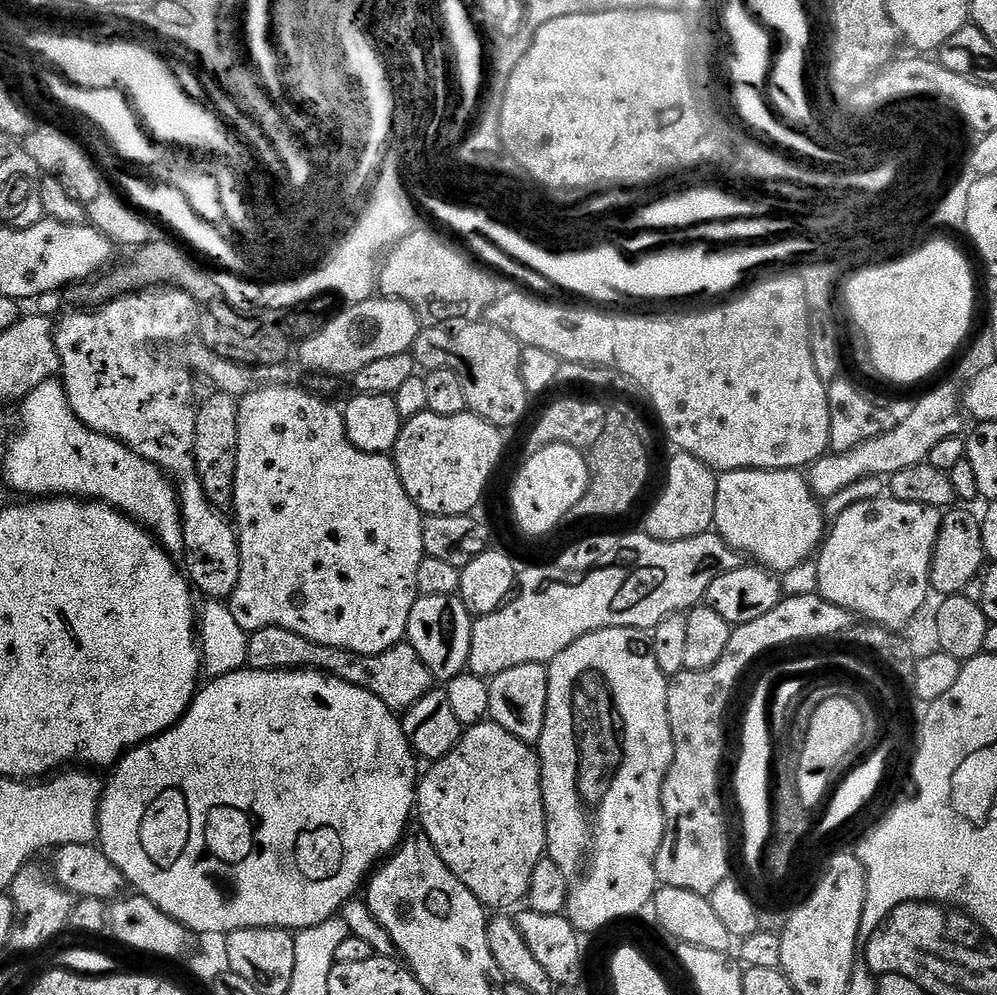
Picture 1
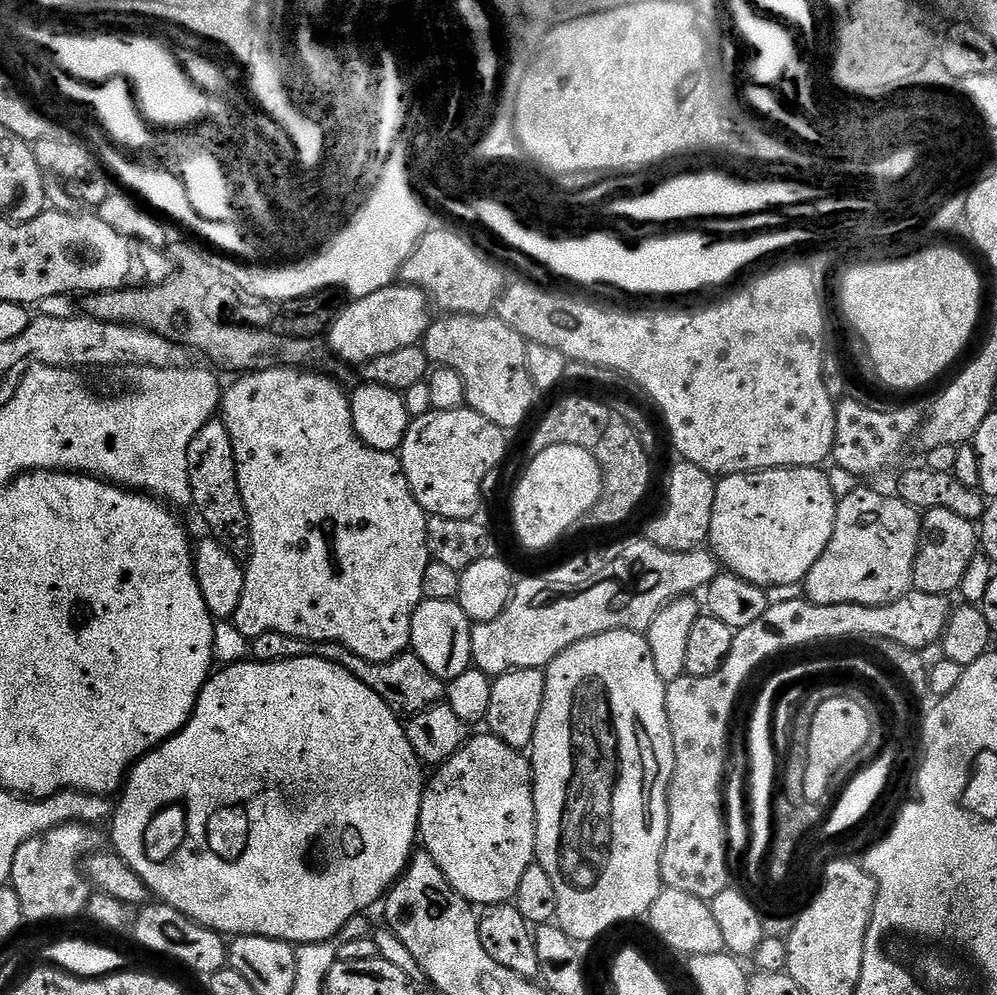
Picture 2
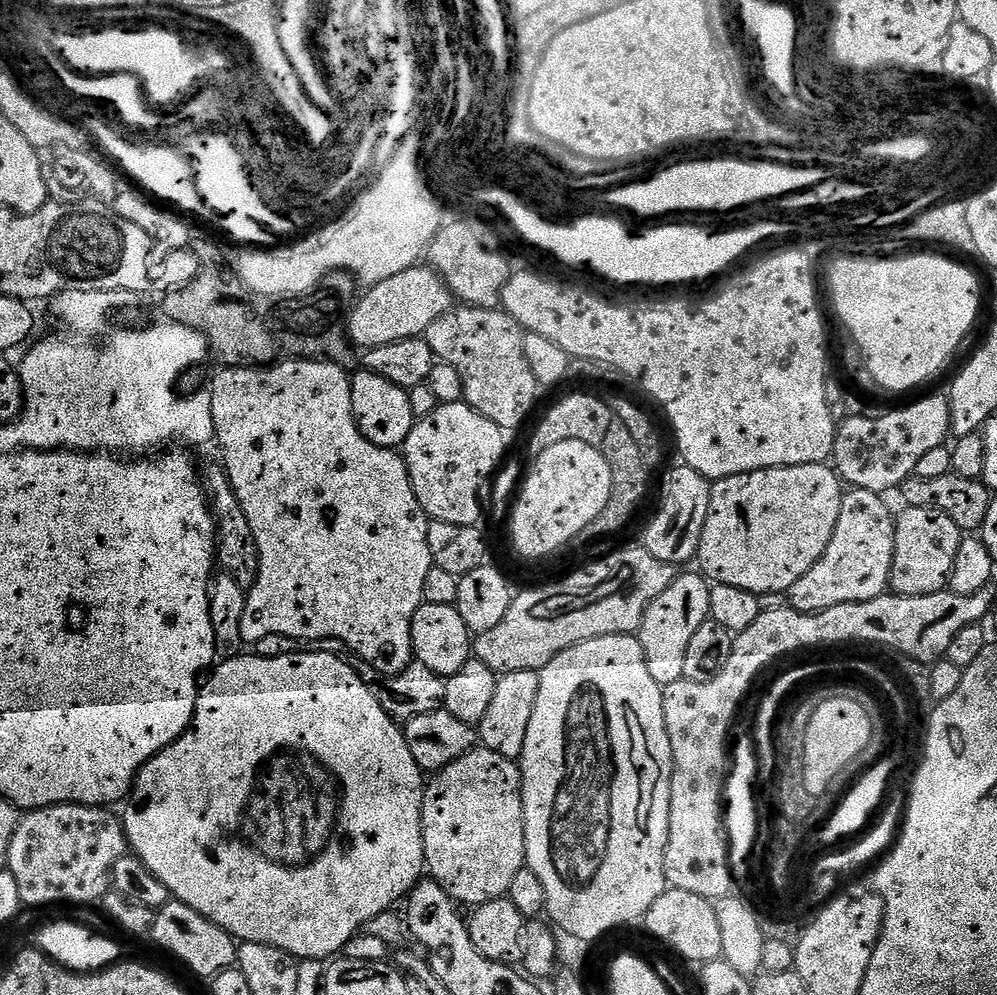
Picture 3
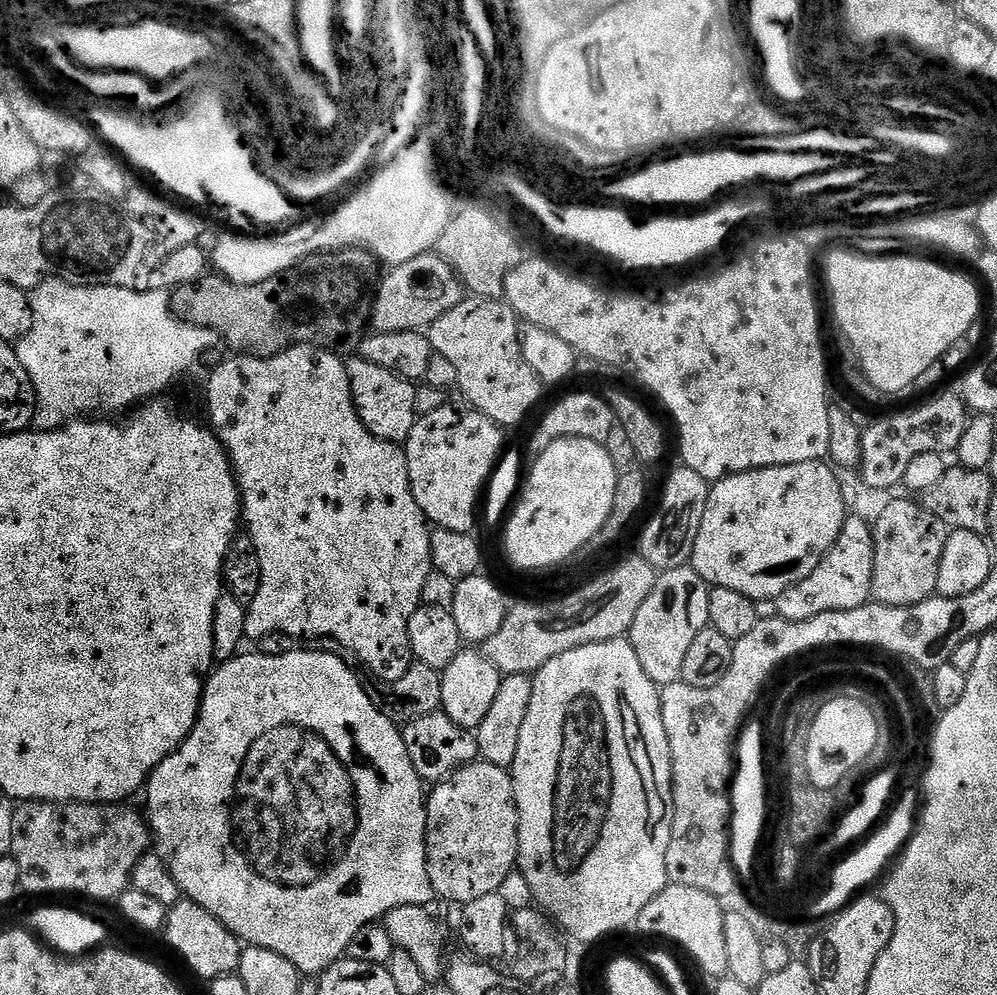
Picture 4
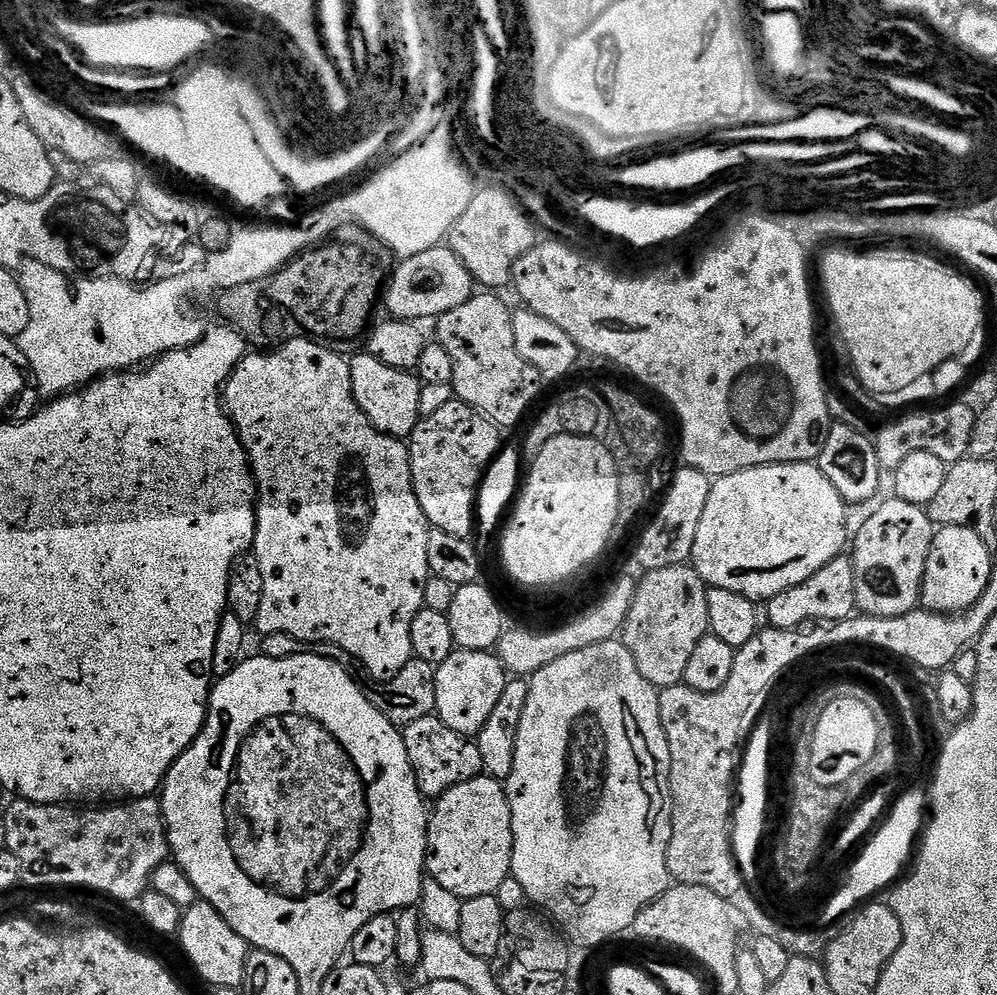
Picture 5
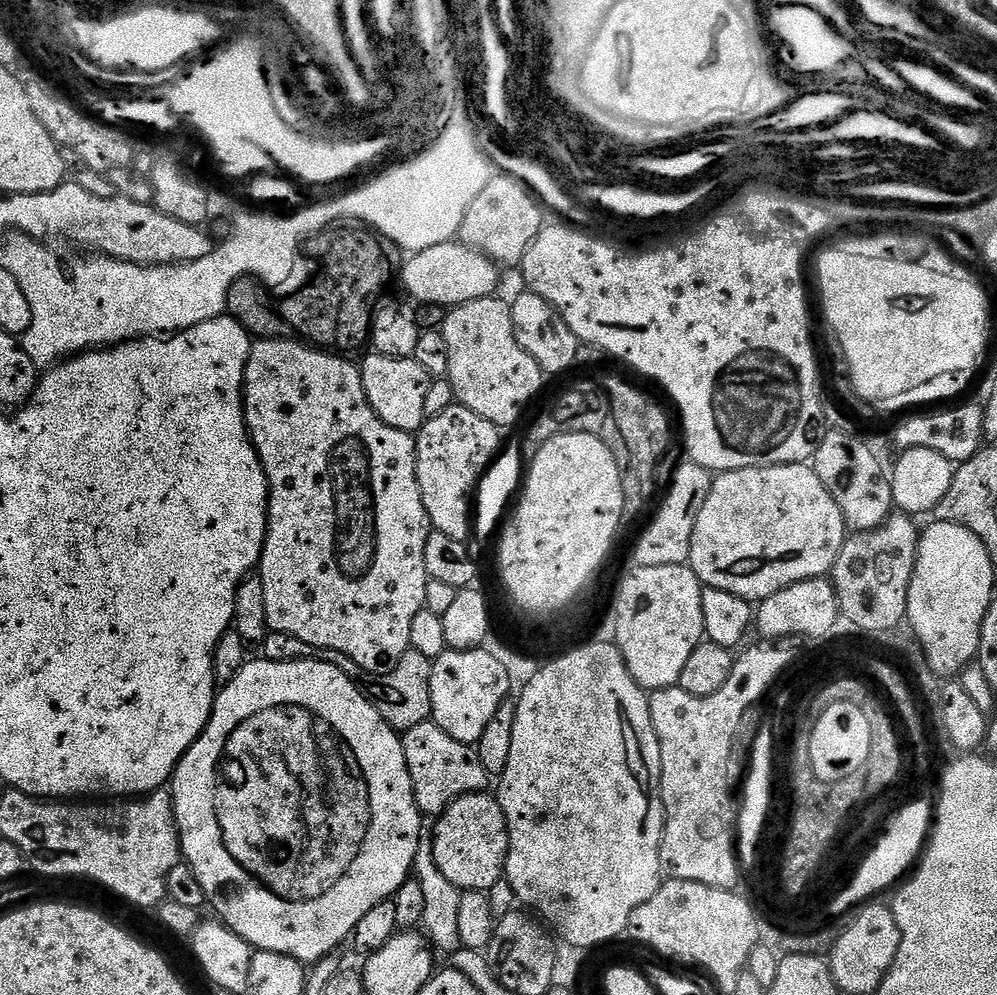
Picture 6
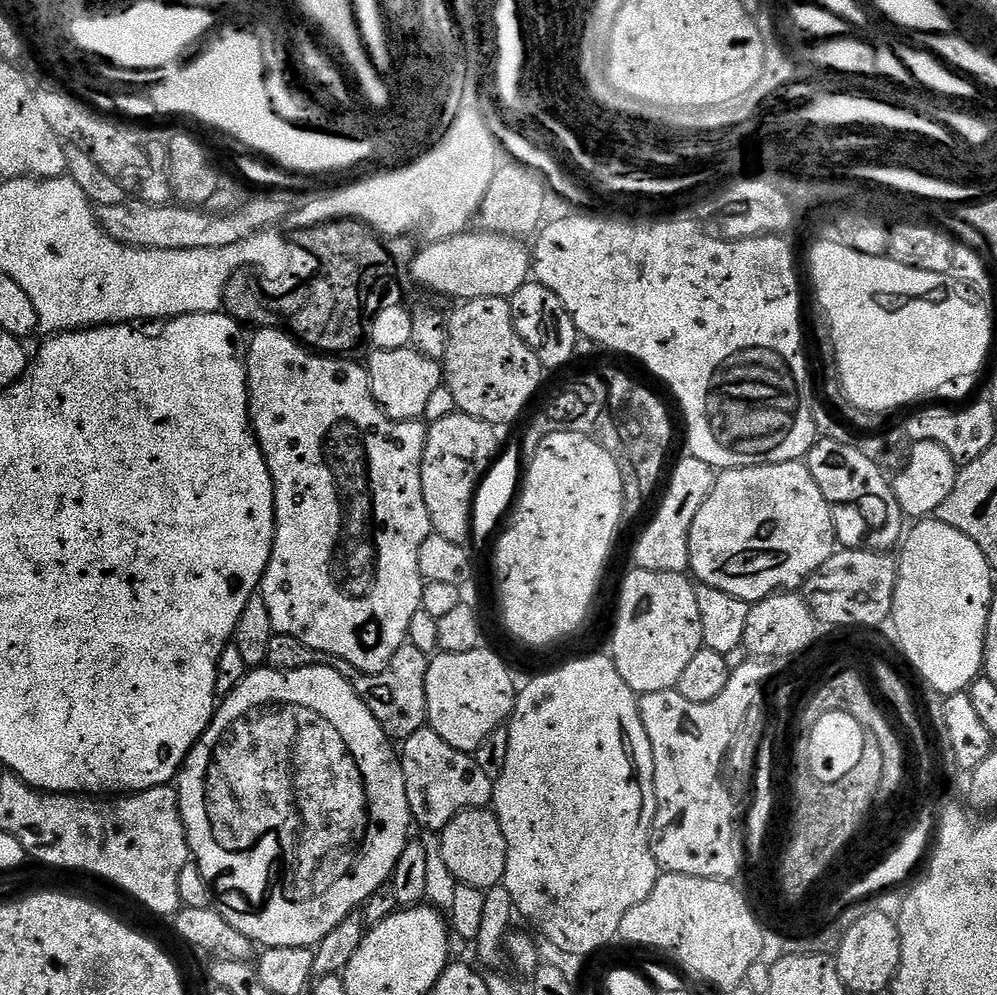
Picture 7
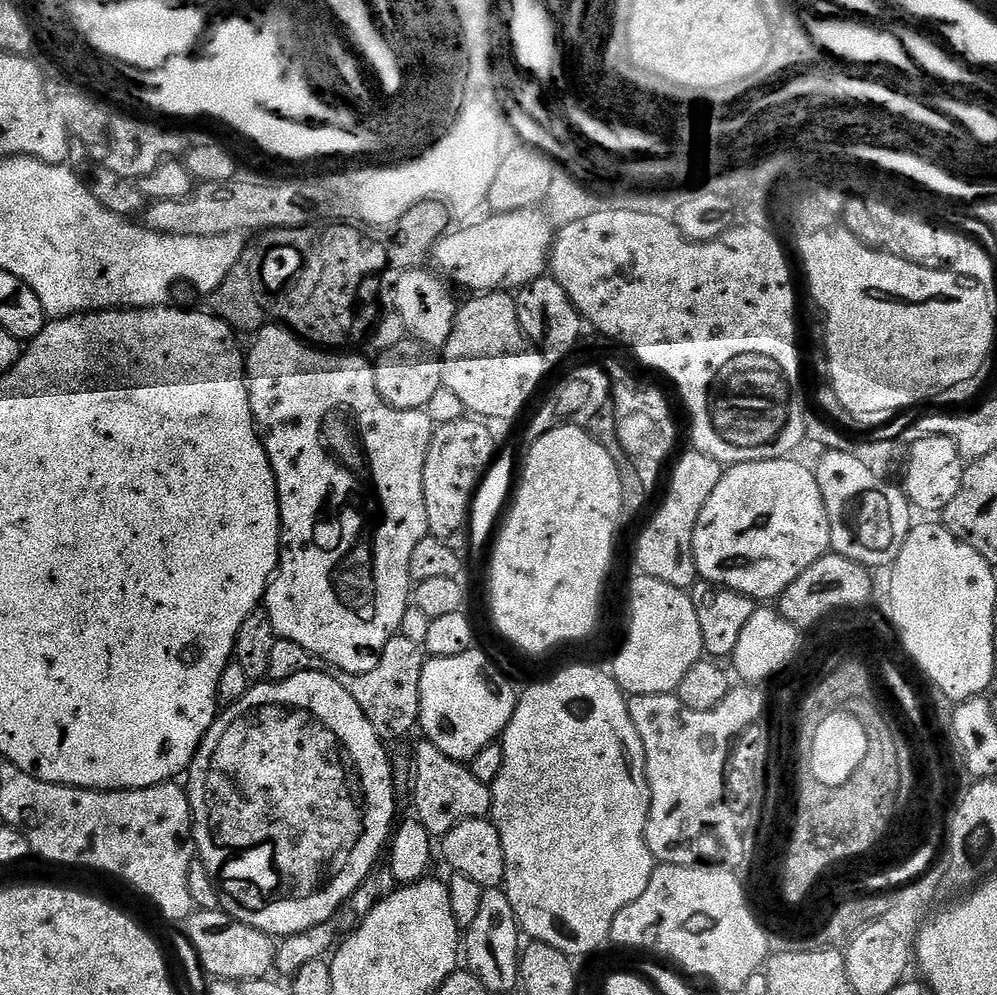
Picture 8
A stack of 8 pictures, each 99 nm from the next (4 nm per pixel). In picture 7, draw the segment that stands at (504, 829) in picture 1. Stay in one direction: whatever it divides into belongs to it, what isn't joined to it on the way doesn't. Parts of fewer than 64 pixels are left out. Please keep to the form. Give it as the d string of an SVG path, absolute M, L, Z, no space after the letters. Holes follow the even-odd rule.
M471 808L455 816L439 833L443 861L458 884L481 890L497 887L506 870L506 838L495 811Z

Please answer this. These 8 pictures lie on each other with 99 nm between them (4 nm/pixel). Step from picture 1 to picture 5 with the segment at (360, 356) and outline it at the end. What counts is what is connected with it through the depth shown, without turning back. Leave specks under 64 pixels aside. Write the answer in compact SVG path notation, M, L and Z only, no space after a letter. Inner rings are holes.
M437 246L431 248L430 250L426 250L422 254L418 254L417 256L410 256L408 257L408 261L402 264L402 266L398 266L394 273L392 273L390 279L387 281L386 284L386 294L388 290L388 312L387 315L389 317L395 318L397 320L411 320L413 322L425 322L424 320L431 321L433 318L439 318L441 316L445 316L447 312L450 310L454 310L454 306L462 306L462 302L466 302L469 300L472 295L474 294L474 281L472 279L472 275L468 273L466 270L466 266L462 261L453 254L451 248L447 246Z

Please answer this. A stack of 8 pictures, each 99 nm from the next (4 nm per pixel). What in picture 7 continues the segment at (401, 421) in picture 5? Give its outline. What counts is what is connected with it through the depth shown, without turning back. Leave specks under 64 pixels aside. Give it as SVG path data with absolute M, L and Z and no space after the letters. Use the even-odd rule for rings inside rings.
M415 347L399 348L398 350L373 351L372 357L366 360L372 397L380 404L380 408L391 420L420 420L423 417L428 399L434 395L434 390L442 386L442 364L439 359L423 356Z

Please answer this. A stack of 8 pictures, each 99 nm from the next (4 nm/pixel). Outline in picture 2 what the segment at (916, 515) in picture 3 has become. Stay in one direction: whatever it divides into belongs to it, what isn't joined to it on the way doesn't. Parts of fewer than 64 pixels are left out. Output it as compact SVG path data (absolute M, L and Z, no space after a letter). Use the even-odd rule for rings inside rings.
M930 510L923 513L920 522L920 545L914 562L914 574L912 575L912 587L922 594L934 594L935 596L951 597L957 591L966 574L966 566L970 564L978 554L978 528L973 521L961 518L951 510Z

